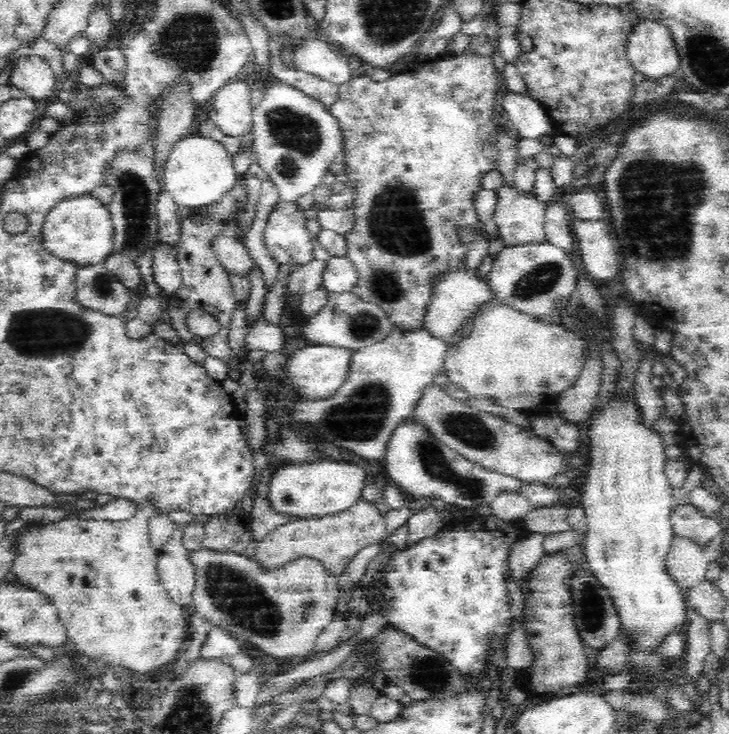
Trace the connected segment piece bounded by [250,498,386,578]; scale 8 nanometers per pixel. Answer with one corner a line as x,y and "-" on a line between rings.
360,499
354,506
336,514
326,516
314,516
308,519
298,519
287,522
272,532
268,532
256,546
254,556
250,557
259,562
265,568
276,568
280,564
288,564
296,556
311,556
319,560
324,568
335,577
340,577
348,563
366,546
370,544
381,544
386,534
386,519
375,505
371,502

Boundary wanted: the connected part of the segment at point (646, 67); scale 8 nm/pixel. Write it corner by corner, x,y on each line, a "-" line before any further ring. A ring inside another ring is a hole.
639,18
638,24
632,26
632,32
628,34
625,47
632,66
646,79
662,79
679,73
680,57
672,31
667,24
660,24
658,18

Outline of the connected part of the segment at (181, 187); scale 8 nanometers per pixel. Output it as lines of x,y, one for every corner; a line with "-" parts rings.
195,132
172,144
161,172
159,178
162,187
172,196
176,205
188,208
215,205
226,192
231,192
238,180
235,161
224,145

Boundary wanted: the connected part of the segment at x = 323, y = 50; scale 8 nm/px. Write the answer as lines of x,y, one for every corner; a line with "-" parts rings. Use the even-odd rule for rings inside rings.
321,39
303,41
294,52
293,65
295,69
315,74
337,85
352,78
347,56
336,53
330,43

